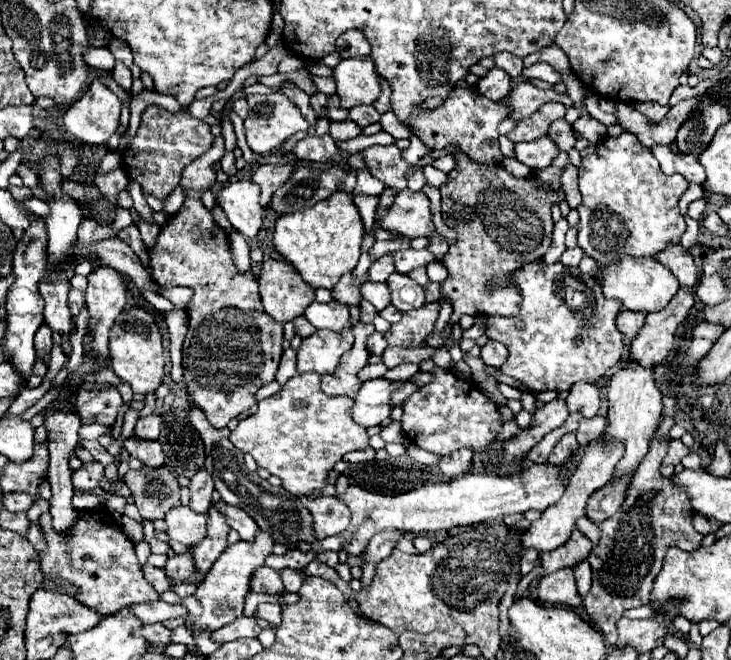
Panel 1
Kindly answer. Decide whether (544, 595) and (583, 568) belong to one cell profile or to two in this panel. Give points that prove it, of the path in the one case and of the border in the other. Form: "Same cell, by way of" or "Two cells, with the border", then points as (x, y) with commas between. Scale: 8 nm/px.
Two cells, with the border (573, 568), (577, 592), (579, 593), (579, 596), (582, 599)

